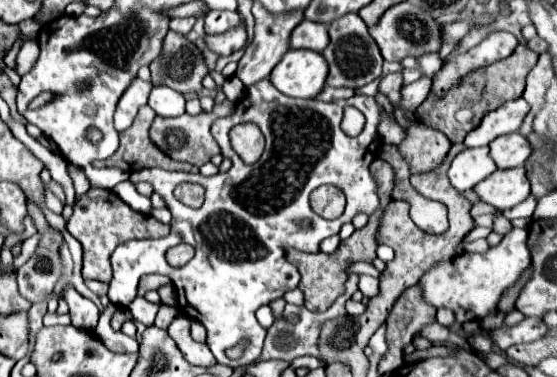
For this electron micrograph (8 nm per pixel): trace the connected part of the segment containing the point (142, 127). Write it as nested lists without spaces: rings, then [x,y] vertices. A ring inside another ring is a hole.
[[[144,105],[138,111],[138,117],[134,119],[132,127],[120,133],[120,147],[118,151],[106,161],[108,167],[118,167],[126,173],[140,171],[144,167],[160,167],[168,171],[198,171],[190,163],[178,163],[164,155],[150,139],[150,127],[156,113]]]

